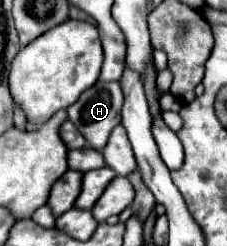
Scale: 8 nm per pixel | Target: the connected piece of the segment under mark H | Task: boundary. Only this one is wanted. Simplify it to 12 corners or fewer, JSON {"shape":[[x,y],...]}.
{"shape":[[96,83],[68,119],[102,151],[120,123],[120,83]]}

